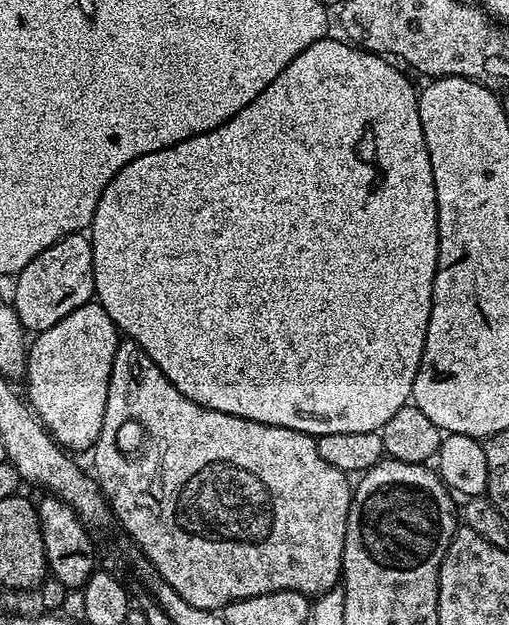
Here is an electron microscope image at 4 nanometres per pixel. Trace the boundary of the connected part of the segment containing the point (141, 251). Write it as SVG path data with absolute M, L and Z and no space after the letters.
M326 38L319 42L311 42L303 54L299 54L286 68L252 100L239 110L227 122L223 122L215 130L207 130L198 136L187 138L178 144L167 146L163 150L155 150L151 154L143 154L135 158L135 162L127 162L119 174L107 182L103 194L99 198L99 206L95 206L95 214L91 225L91 239L93 242L93 291L96 303L111 314L111 322L115 322L118 333L122 337L134 340L142 350L163 370L163 374L191 402L204 408L219 410L223 414L231 414L239 418L247 418L251 422L263 422L280 428L290 428L306 432L308 436L318 437L323 434L359 434L360 432L376 432L383 428L393 414L401 407L410 403L413 395L415 374L419 370L419 362L423 358L423 346L427 338L427 326L431 318L433 305L433 283L437 273L437 255L439 242L437 241L437 199L435 198L435 174L431 174L431 154L427 154L427 142L423 138L423 122L419 122L419 106L417 105L418 89L396 68L396 63L390 62L376 52L368 52L365 48L358 48L352 42L344 39L332 40Z

